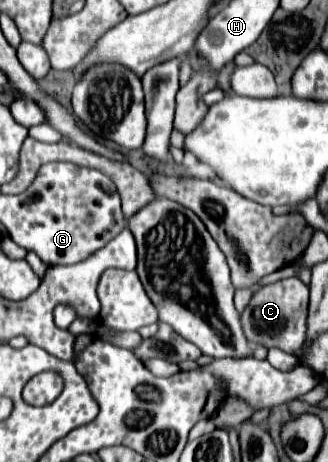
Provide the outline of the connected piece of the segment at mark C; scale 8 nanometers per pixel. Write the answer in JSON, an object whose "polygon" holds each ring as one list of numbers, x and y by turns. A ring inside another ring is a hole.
{"polygon":[[286,278,274,284,262,286,252,294,248,306,240,314,244,334,250,346,280,348,296,354,306,340,306,316,308,316,308,286,300,278]]}

